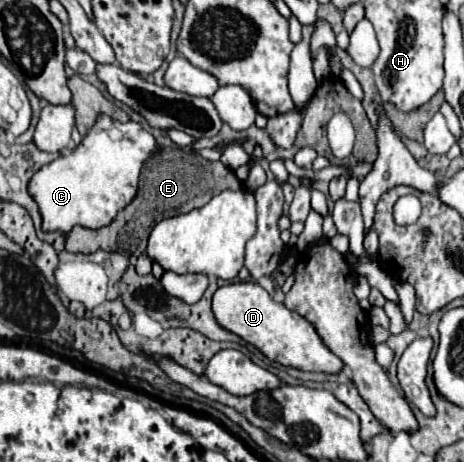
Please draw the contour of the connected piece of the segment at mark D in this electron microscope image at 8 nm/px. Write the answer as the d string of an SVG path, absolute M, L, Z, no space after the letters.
M240 281L216 289L212 297L212 313L220 327L242 337L270 361L284 367L322 373L338 373L344 367L344 363L322 343L316 329L304 317L290 311L282 303L276 303L258 283Z

